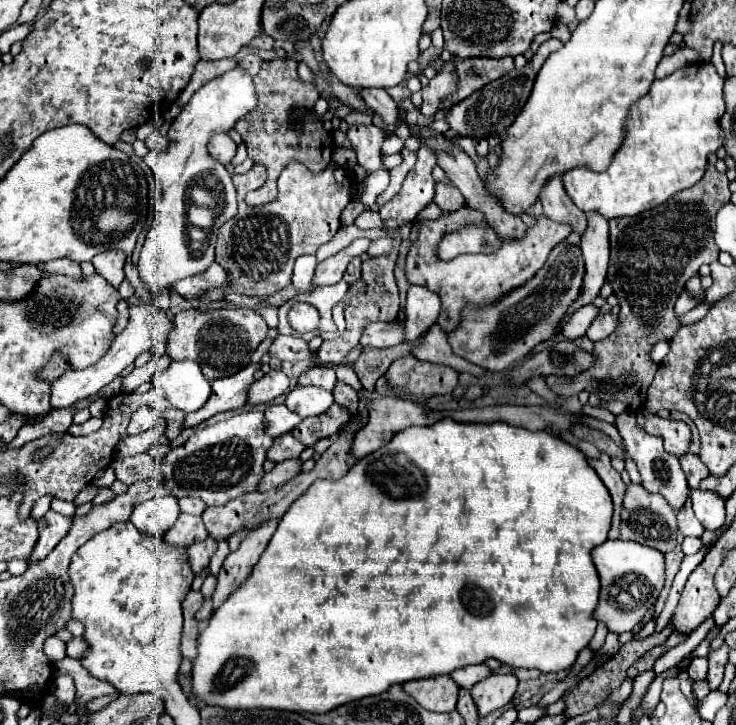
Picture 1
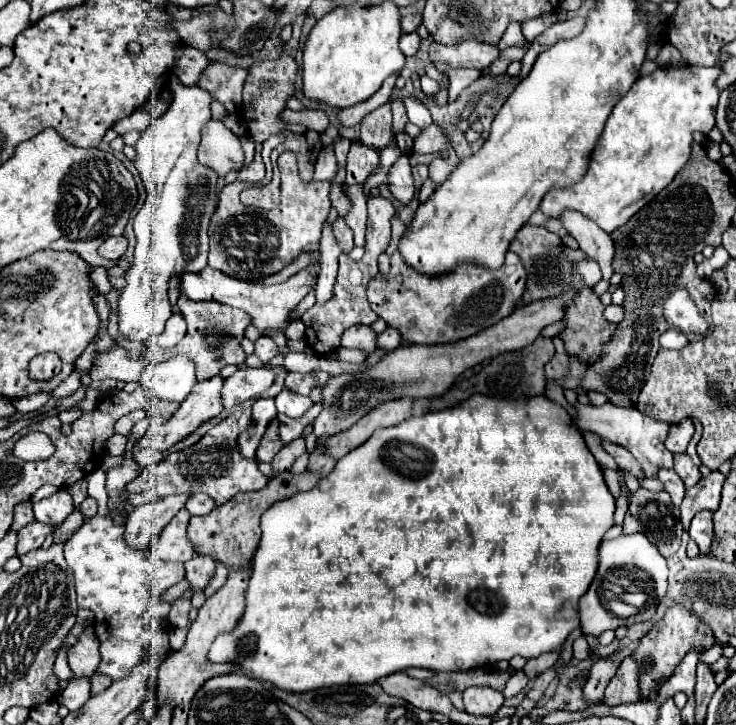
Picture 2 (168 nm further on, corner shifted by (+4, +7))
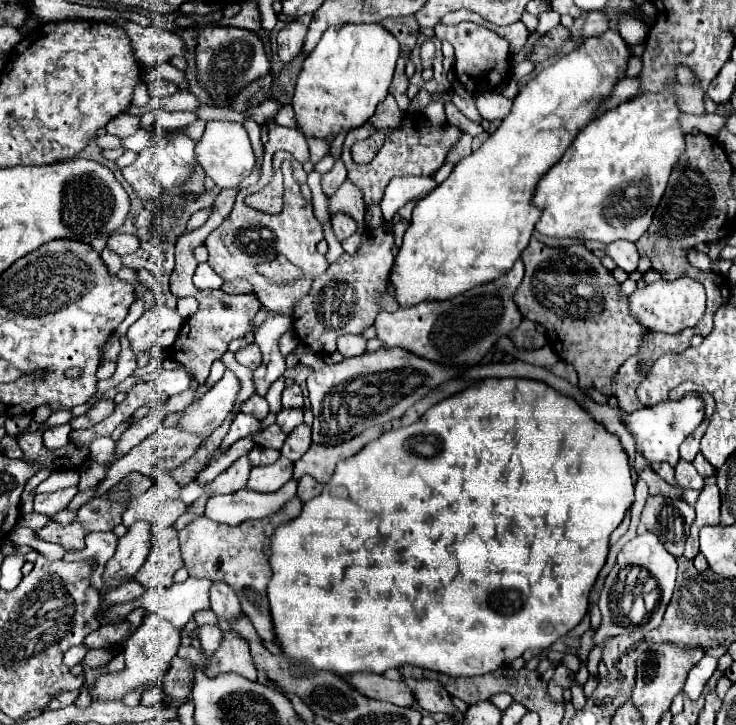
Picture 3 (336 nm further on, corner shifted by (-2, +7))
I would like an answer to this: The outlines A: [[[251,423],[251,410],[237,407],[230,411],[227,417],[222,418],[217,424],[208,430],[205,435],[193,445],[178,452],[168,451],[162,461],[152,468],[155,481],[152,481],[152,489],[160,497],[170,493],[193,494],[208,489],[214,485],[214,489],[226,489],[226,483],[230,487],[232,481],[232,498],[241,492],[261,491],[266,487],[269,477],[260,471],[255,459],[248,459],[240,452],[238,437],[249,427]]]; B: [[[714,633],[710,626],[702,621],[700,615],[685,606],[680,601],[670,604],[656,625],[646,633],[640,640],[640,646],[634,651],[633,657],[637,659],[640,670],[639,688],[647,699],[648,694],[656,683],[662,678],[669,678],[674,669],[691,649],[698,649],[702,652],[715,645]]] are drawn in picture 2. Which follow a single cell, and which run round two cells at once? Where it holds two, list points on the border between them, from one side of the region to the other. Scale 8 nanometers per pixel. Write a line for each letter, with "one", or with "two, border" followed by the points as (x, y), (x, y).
A: one
B: one

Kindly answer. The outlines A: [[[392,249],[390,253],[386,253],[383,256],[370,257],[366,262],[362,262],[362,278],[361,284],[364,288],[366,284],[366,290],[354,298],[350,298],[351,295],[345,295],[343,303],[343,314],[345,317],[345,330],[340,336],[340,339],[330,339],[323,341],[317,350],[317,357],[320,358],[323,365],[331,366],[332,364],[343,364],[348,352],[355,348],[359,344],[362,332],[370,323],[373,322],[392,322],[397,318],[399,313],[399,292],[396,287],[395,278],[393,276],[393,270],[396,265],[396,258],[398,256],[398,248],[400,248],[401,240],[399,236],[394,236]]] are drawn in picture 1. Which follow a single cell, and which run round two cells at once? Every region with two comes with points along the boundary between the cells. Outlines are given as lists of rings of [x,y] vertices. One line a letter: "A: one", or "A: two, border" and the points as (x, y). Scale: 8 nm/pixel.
A: one

